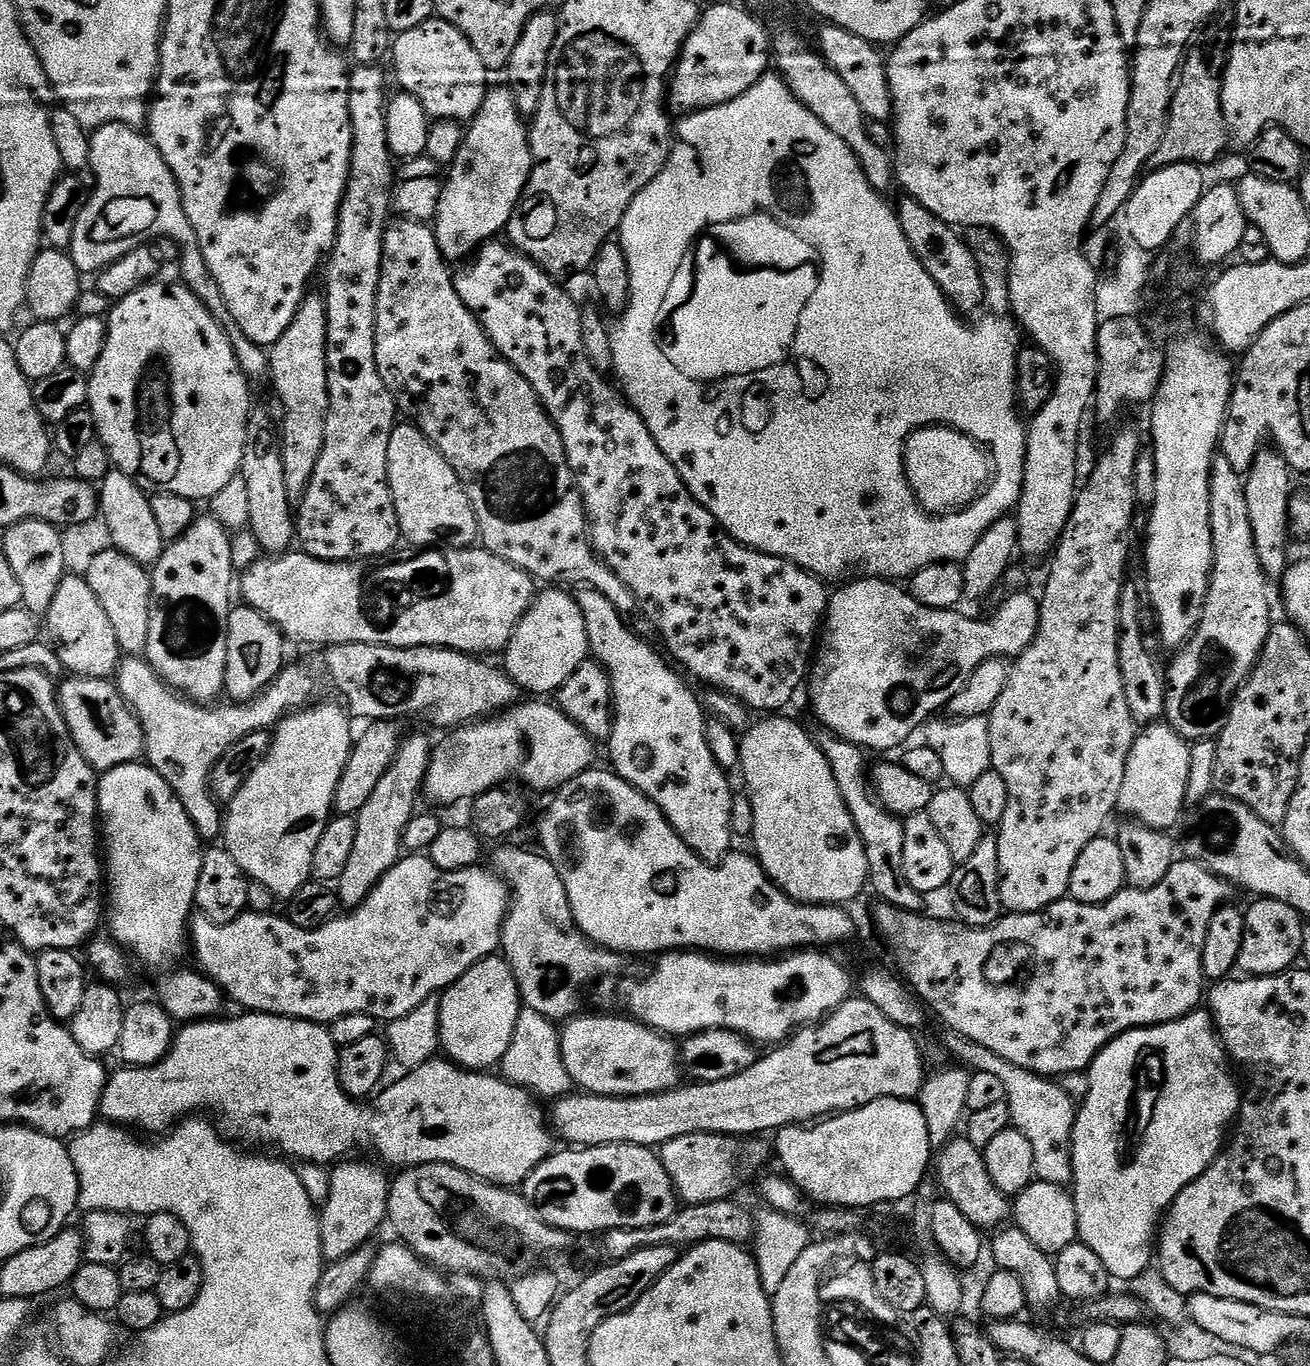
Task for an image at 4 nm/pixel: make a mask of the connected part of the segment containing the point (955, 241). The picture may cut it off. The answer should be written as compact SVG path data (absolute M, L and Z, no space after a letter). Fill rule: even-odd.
M905 195L903 199L900 205L895 205L894 211L906 234L906 242L910 242L910 250L914 250L926 274L934 278L957 313L978 311L984 304L984 276L980 273L981 261L976 260L968 249L967 239L953 225L938 218L938 214L926 210L926 206L922 206L922 202L918 202L913 196Z

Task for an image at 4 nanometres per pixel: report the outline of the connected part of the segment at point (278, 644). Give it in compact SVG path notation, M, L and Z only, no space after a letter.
M247 606L233 607L228 619L228 649L226 650L226 682L224 691L232 702L251 702L275 681L285 667L285 637L275 624L258 610Z

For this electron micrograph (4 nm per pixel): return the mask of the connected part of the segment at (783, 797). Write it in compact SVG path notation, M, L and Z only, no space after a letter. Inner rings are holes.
M772 714L767 718L760 718L760 721L753 723L751 727L747 729L739 737L740 744L740 765L738 767L739 774L744 775L744 788L743 791L746 793L749 802L754 806L754 830L752 831L752 835L750 837L750 843L753 844L756 849L754 849L754 855L757 860L759 860L761 866L764 867L764 872L775 882L782 891L790 897L791 900L797 900L800 904L834 904L837 906L848 906L851 905L851 900L855 898L856 895L859 894L863 888L866 888L868 884L868 863L866 862L866 846L862 846L862 838L858 834L858 826L854 826L854 818L850 818L850 810L846 810L846 802L842 802L842 790L838 790L838 782L834 782L834 770L830 770L830 762L826 762L826 758L822 754L822 750L820 749L819 743L814 739L814 736L811 736L810 733L807 732L806 729L803 728L800 724L795 724L792 720L787 720L784 717L784 714Z

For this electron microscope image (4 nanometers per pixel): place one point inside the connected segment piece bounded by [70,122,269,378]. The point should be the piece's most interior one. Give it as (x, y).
(137, 199)

